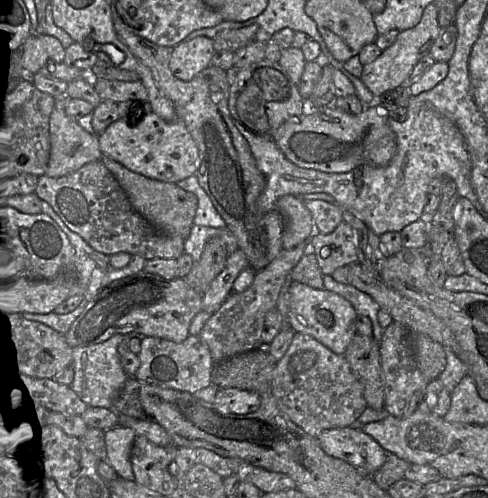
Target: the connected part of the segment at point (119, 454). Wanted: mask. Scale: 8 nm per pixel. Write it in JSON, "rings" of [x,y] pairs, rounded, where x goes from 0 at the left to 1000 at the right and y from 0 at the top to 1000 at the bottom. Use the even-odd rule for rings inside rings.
{"rings":[[[238,855],[215,867],[215,892],[223,930],[244,960],[275,966],[268,904],[279,871],[264,857]]]}

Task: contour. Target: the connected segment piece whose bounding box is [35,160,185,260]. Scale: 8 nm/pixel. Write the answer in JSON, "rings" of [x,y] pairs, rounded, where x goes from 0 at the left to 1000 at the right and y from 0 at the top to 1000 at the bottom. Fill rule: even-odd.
{"rings":[[[207,321],[178,327],[154,345],[117,357],[94,349],[80,353],[72,390],[102,410],[143,462],[221,514],[260,506],[297,520],[365,522],[379,508],[379,478],[322,464],[273,418],[244,365]]]}

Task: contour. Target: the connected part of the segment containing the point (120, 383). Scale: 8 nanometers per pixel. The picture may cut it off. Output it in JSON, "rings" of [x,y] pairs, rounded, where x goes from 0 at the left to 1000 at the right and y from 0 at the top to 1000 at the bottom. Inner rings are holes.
{"rings":[[[238,671],[209,689],[148,699],[152,757],[141,777],[180,817],[230,821],[236,801],[264,759],[248,735],[242,709],[242,695],[254,677]]]}

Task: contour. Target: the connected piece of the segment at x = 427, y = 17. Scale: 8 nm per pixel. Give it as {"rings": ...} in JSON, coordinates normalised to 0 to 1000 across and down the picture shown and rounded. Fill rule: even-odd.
{"rings":[[[881,6],[867,22],[861,44],[846,56],[820,62],[811,82],[764,124],[744,133],[740,163],[762,185],[768,197],[777,197],[789,185],[824,171],[836,171],[842,147],[871,110],[881,108],[902,62],[898,48],[898,20],[889,6]]]}

